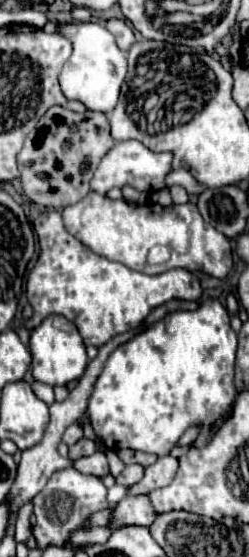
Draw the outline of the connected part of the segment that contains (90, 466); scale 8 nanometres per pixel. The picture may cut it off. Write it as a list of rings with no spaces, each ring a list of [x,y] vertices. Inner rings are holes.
[[[97,449],[89,457],[79,457],[77,461],[71,461],[73,467],[85,475],[95,475],[95,477],[105,477],[109,475],[109,465],[103,449]]]

